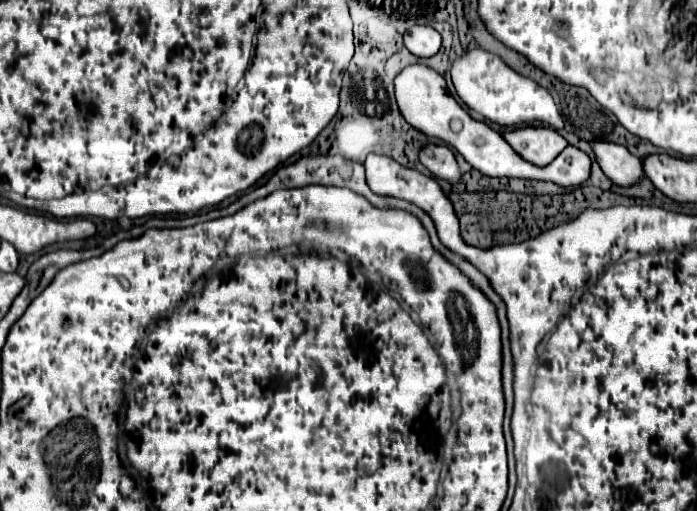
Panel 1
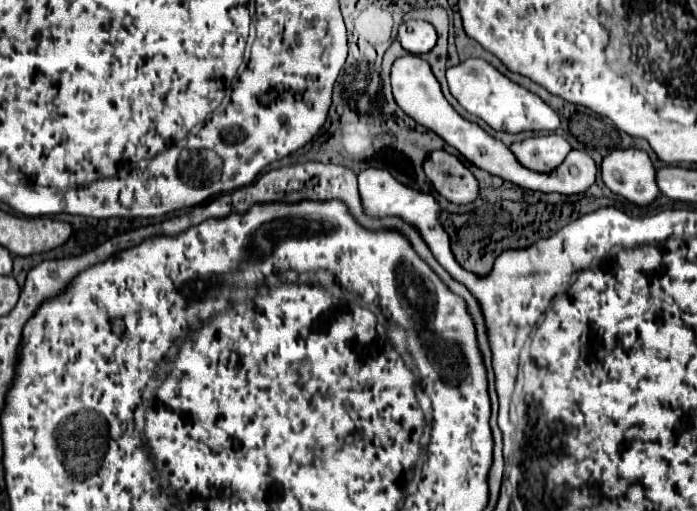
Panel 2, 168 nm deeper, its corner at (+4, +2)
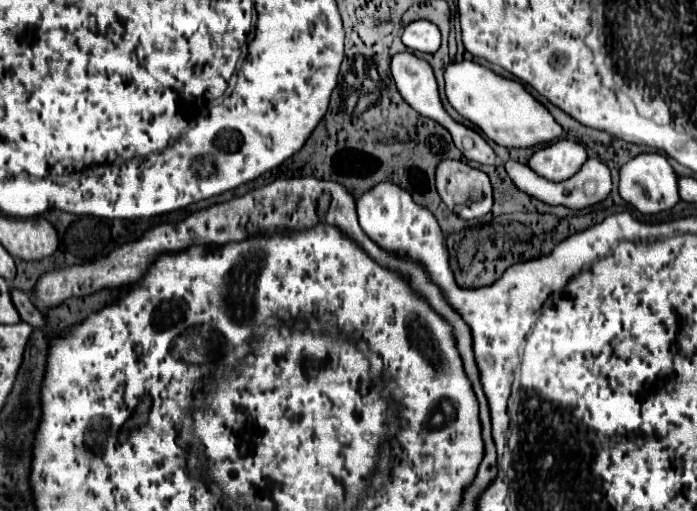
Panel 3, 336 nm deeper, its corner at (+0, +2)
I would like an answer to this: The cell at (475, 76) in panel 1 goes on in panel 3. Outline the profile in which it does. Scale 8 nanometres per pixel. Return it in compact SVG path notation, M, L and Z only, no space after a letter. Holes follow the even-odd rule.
M454 62L446 68L446 96L460 116L476 124L490 140L506 148L528 148L558 140L564 130L554 116L518 82L478 62Z

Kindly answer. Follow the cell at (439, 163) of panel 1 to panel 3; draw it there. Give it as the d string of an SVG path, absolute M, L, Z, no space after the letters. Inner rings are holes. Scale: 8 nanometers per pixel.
M442 160L436 168L436 188L444 204L464 220L484 216L492 210L492 186L488 176L482 170L470 168L466 162L460 160Z

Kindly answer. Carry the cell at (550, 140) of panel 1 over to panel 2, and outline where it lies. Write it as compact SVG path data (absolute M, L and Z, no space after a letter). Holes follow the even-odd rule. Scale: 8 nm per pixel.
M542 134L542 136L532 136L526 138L524 142L512 144L510 150L518 158L518 162L534 172L552 172L556 170L572 146L558 134Z

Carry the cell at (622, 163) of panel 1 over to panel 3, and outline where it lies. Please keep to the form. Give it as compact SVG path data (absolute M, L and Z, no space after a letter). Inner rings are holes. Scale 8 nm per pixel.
M638 154L632 160L628 160L624 166L620 166L620 180L618 180L618 192L620 196L632 204L642 214L656 214L662 210L670 210L680 198L678 198L678 176L668 164L668 160L658 154Z

